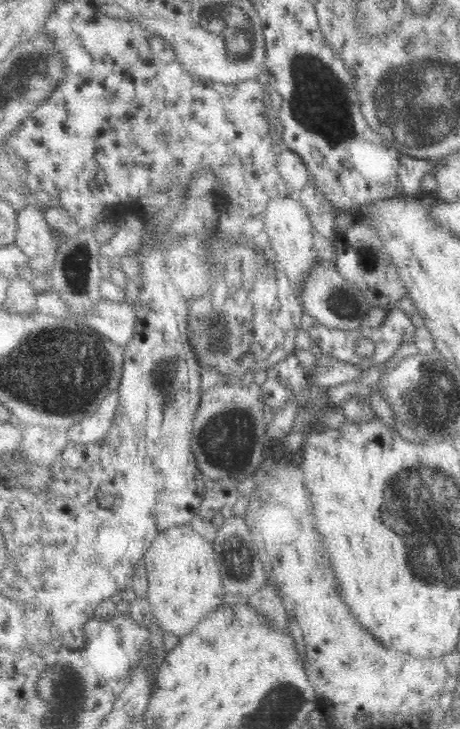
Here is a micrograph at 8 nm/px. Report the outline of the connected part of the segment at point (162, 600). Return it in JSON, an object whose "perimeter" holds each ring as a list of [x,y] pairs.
{"perimeter":[[[179,524],[160,532],[147,548],[144,560],[148,584],[146,597],[153,608],[157,627],[166,632],[168,642],[173,642],[184,636],[205,615],[206,611],[219,605],[226,594],[222,567],[218,563],[214,542],[202,537],[192,524]]]}

